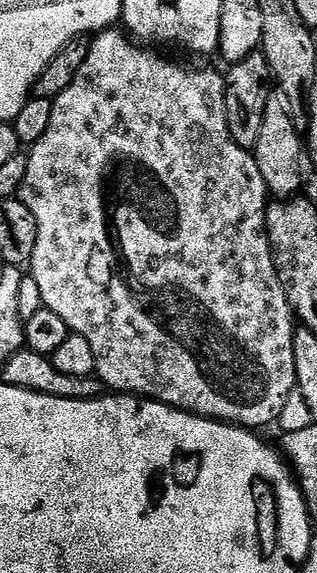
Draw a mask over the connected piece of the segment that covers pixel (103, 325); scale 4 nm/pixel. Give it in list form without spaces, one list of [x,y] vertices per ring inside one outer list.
[[[109,26],[91,37],[92,45],[90,46],[90,54],[86,54],[86,62],[82,62],[78,75],[74,77],[74,82],[70,82],[70,86],[66,86],[66,90],[62,90],[62,94],[58,94],[52,101],[50,126],[46,126],[46,134],[42,134],[42,138],[38,138],[38,142],[31,145],[30,151],[27,153],[26,182],[22,182],[18,198],[30,209],[30,214],[34,214],[34,222],[38,222],[38,242],[34,242],[30,274],[34,278],[34,282],[38,282],[38,294],[42,294],[44,307],[54,310],[54,314],[58,314],[58,318],[62,318],[62,322],[66,322],[69,333],[86,338],[86,342],[90,342],[90,350],[94,350],[96,376],[105,389],[116,394],[131,394],[146,400],[156,400],[159,404],[168,404],[171,408],[181,408],[183,412],[193,412],[195,416],[206,416],[209,420],[223,420],[249,430],[260,430],[263,424],[275,425],[279,421],[281,410],[284,409],[284,401],[296,388],[292,343],[297,327],[294,325],[292,307],[286,298],[286,290],[282,290],[282,282],[276,273],[268,241],[266,210],[270,203],[270,193],[266,182],[262,182],[262,174],[258,170],[255,155],[249,149],[238,146],[238,142],[234,142],[228,129],[224,76],[221,73],[216,73],[212,68],[175,68],[174,65],[167,64],[156,53],[159,51],[148,46],[141,46],[127,31],[117,28]]]

